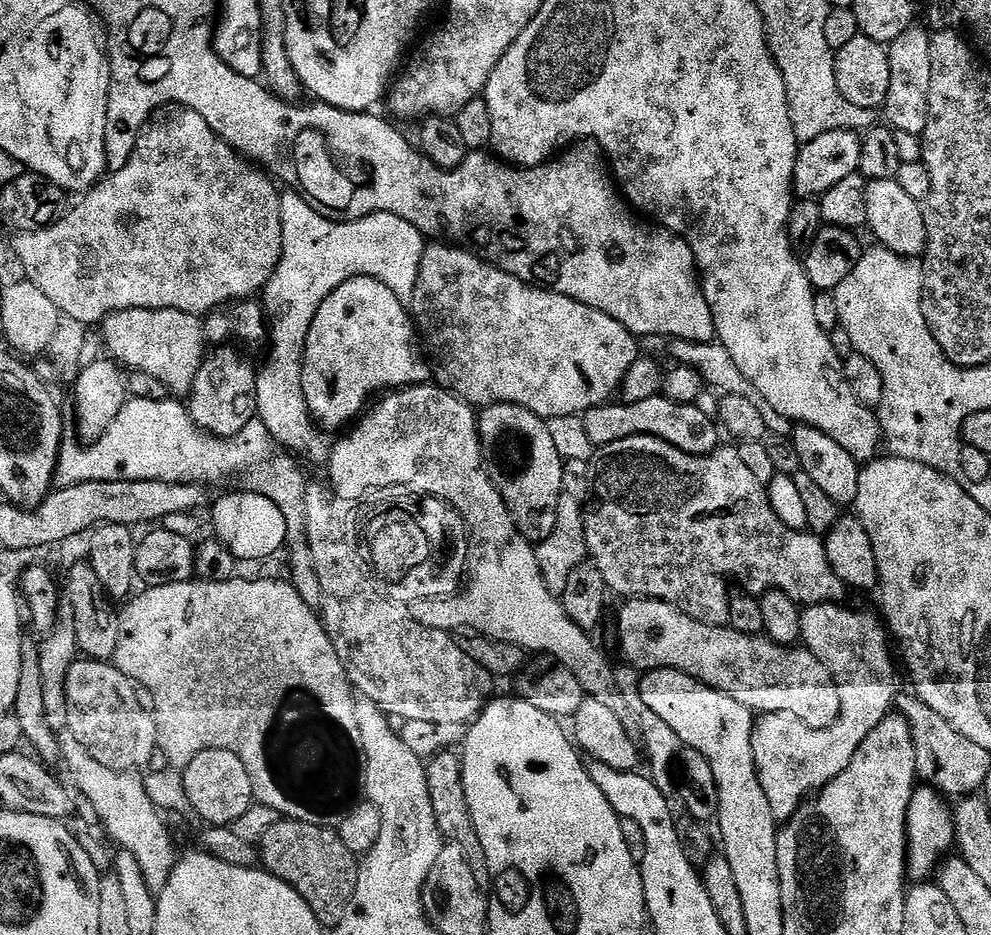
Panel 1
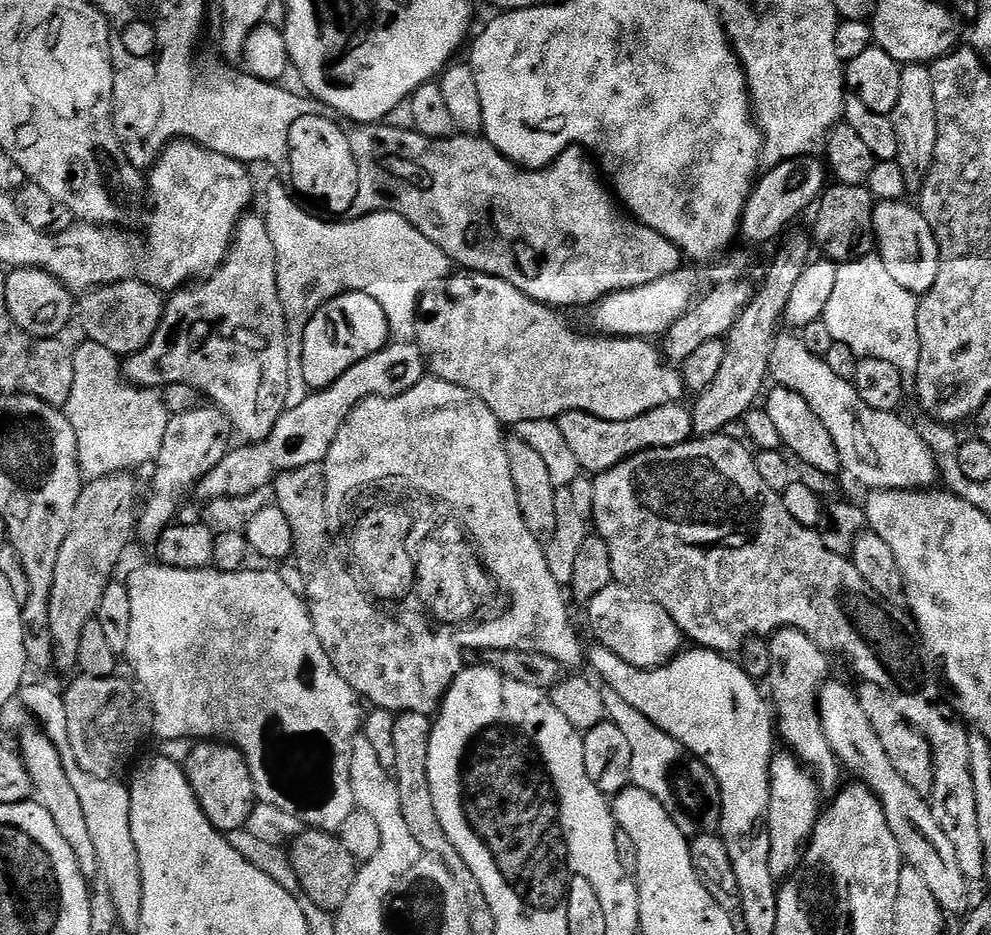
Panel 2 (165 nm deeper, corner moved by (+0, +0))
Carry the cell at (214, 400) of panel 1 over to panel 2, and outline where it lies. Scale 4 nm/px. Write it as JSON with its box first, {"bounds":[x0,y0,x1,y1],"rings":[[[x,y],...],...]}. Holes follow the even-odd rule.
{"bounds":[138,406,234,546],"rings":[[[199,406],[186,413],[178,413],[169,419],[162,442],[162,450],[157,454],[154,461],[154,469],[156,473],[152,476],[152,493],[148,496],[148,501],[143,501],[142,507],[138,512],[138,540],[148,546],[155,545],[156,539],[168,529],[168,525],[177,519],[178,513],[185,503],[184,495],[191,493],[196,485],[200,483],[200,479],[206,474],[210,474],[210,470],[214,470],[214,466],[218,466],[218,462],[222,462],[224,455],[230,451],[230,445],[233,443],[234,429],[232,420],[218,406]]]}

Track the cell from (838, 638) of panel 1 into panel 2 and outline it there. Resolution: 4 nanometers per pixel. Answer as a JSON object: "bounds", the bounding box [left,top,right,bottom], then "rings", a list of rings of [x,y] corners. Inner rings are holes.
{"bounds":[768,751,822,882],"rings":[[[791,751],[773,755],[772,781],[770,782],[770,806],[768,807],[768,833],[770,834],[770,874],[777,882],[783,882],[800,866],[804,849],[822,811],[822,793],[815,775],[801,764]]]}

